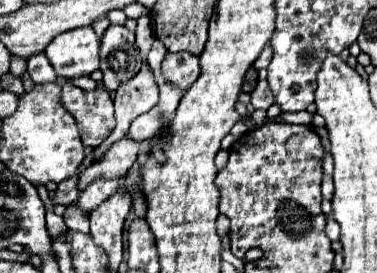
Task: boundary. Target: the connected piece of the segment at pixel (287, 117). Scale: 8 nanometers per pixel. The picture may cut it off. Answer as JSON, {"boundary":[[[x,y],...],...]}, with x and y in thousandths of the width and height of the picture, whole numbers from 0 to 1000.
{"boundary":[[[804,403],[793,418],[745,418],[740,432],[756,447],[772,447],[772,454],[825,454],[830,447],[830,418],[814,403]]]}

